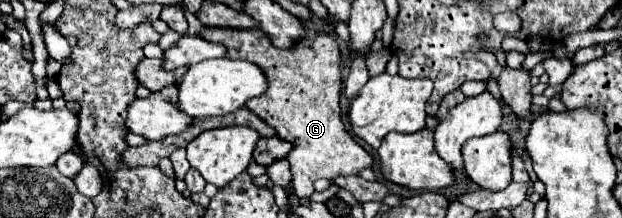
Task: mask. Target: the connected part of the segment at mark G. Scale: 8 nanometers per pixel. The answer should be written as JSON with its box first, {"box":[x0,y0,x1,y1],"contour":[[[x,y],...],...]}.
{"box":[201,26,373,198],"contour":[[[207,26],[201,38],[209,42],[223,44],[227,48],[227,58],[241,58],[255,66],[259,66],[267,78],[267,90],[245,102],[255,116],[273,126],[277,138],[293,144],[287,160],[291,164],[293,174],[293,192],[299,198],[311,196],[313,182],[319,178],[337,178],[357,174],[363,168],[373,166],[373,158],[367,150],[363,150],[343,128],[339,96],[341,96],[341,52],[335,38],[329,34],[313,34],[307,32],[299,38],[293,48],[281,50],[275,48],[265,34],[257,28],[219,28]]]}

